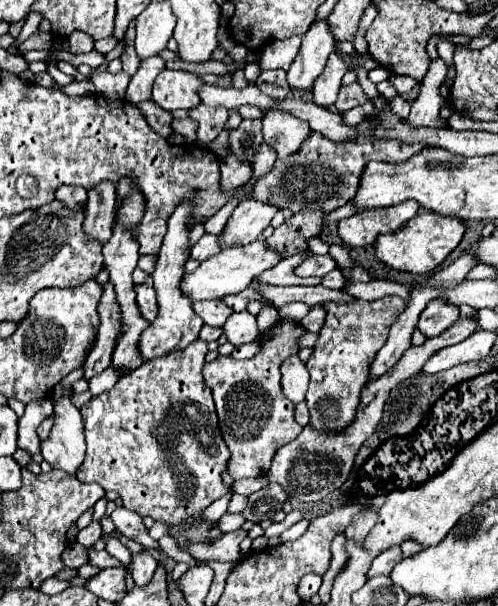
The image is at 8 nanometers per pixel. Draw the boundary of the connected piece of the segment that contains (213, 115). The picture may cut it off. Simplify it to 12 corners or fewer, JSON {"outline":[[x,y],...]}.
{"outline":[[199,104],[189,116],[199,122],[199,142],[209,146],[225,128],[223,106]]}

